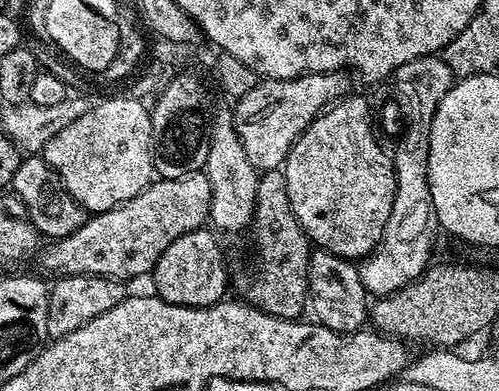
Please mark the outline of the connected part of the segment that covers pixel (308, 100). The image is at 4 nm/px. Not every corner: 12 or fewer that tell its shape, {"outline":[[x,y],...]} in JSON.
{"outline":[[345,72],[266,79],[237,98],[255,169],[277,169],[319,113],[351,92]]}

